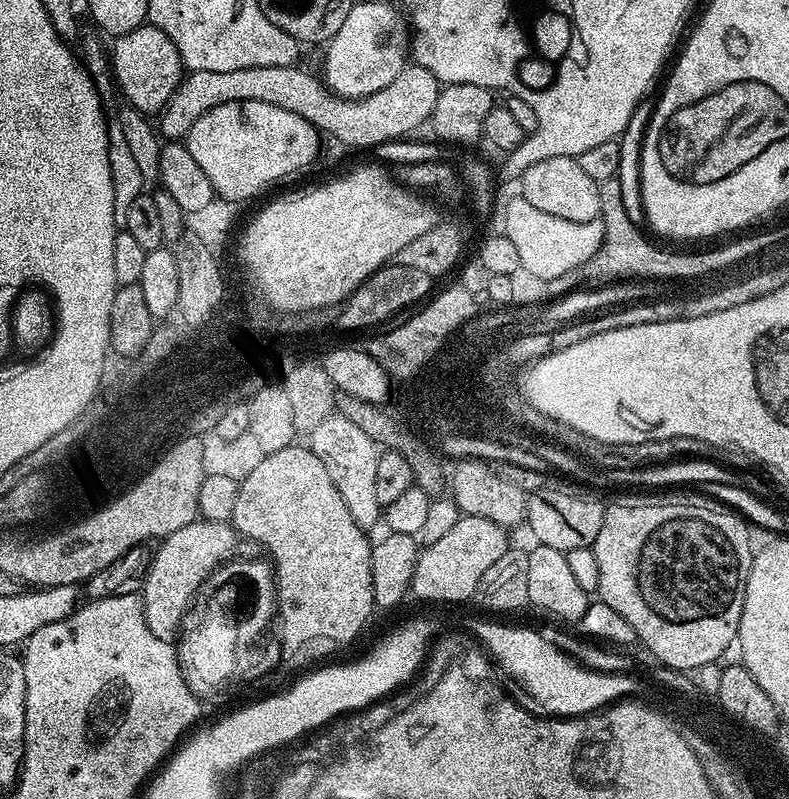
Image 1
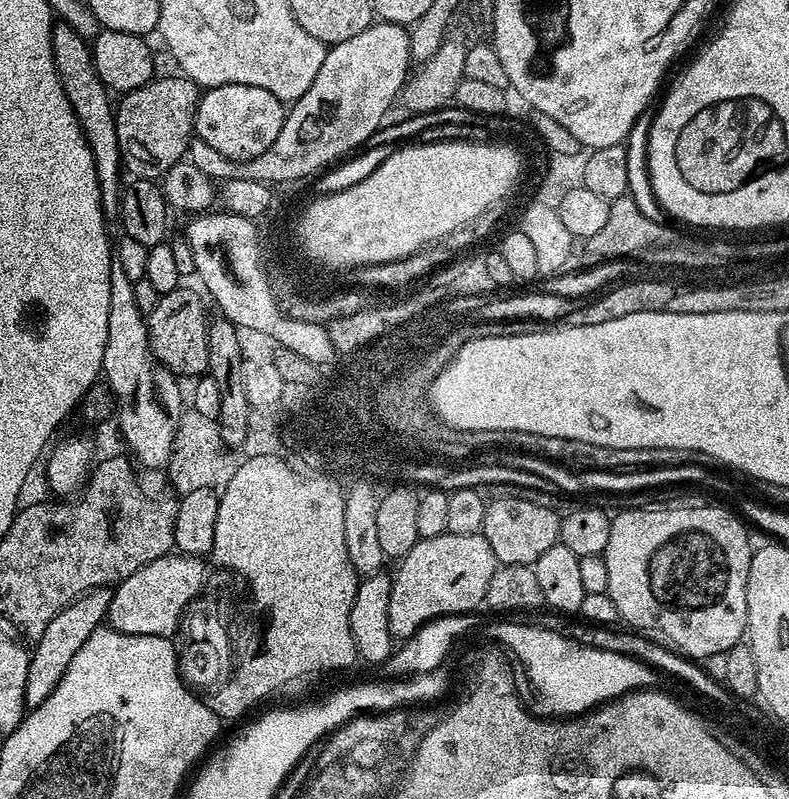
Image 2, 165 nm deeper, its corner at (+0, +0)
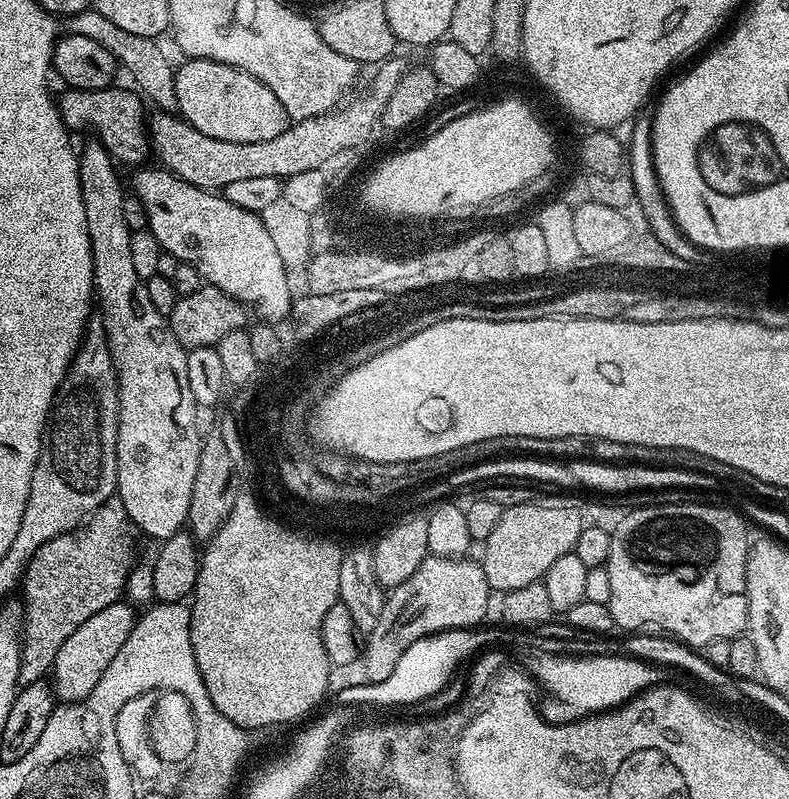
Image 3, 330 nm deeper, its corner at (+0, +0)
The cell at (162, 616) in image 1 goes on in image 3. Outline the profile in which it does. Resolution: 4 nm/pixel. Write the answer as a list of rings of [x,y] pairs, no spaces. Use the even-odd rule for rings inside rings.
[[[117,602],[106,606],[106,610],[98,610],[58,650],[58,654],[52,663],[50,673],[50,684],[54,689],[54,696],[60,702],[79,702],[88,696],[90,690],[98,684],[98,678],[114,662],[114,654],[122,650],[122,642],[130,638],[130,630],[136,625],[138,616],[132,608],[125,602]]]

